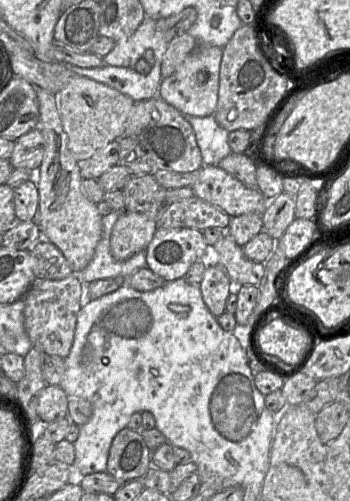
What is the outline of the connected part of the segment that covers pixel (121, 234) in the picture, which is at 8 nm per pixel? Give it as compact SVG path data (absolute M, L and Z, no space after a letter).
M122 211L110 236L112 256L123 261L145 251L156 231L156 218L142 213Z

